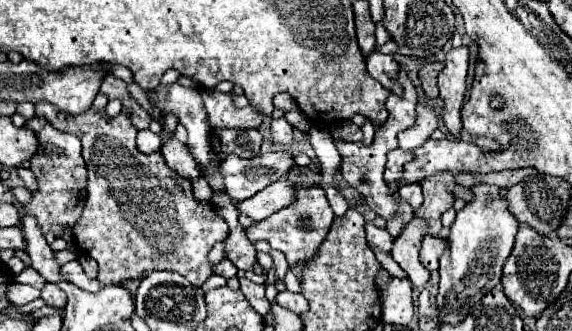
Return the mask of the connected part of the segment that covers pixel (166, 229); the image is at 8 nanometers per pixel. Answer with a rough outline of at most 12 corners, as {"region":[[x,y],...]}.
{"region":[[130,112],[36,116],[82,140],[72,234],[98,282],[174,270],[196,288],[228,224]]}

